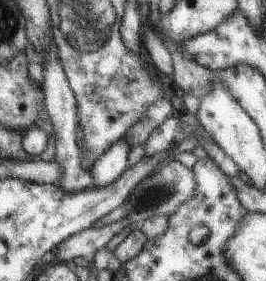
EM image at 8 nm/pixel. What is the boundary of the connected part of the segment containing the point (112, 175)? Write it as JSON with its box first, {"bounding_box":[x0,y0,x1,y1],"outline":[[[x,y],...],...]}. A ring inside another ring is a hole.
{"bounding_box":[92,136,130,186],"outline":[[[120,136],[106,151],[103,151],[92,166],[92,186],[105,186],[118,179],[127,168],[130,149],[129,139]]]}

